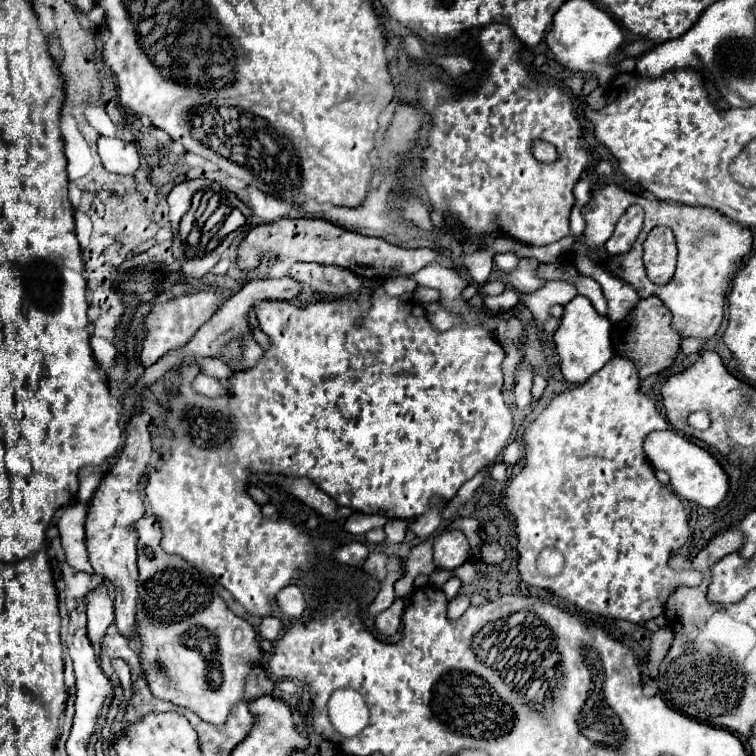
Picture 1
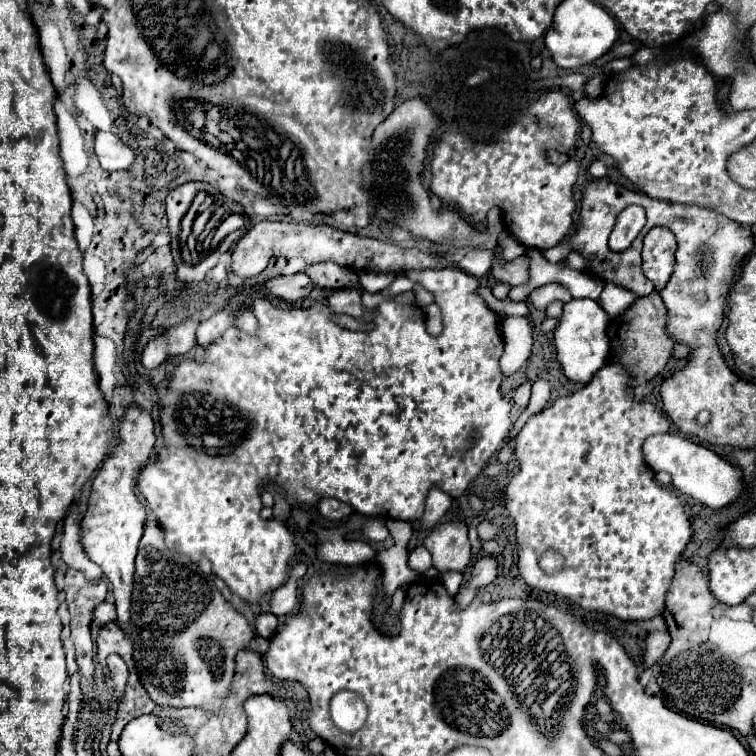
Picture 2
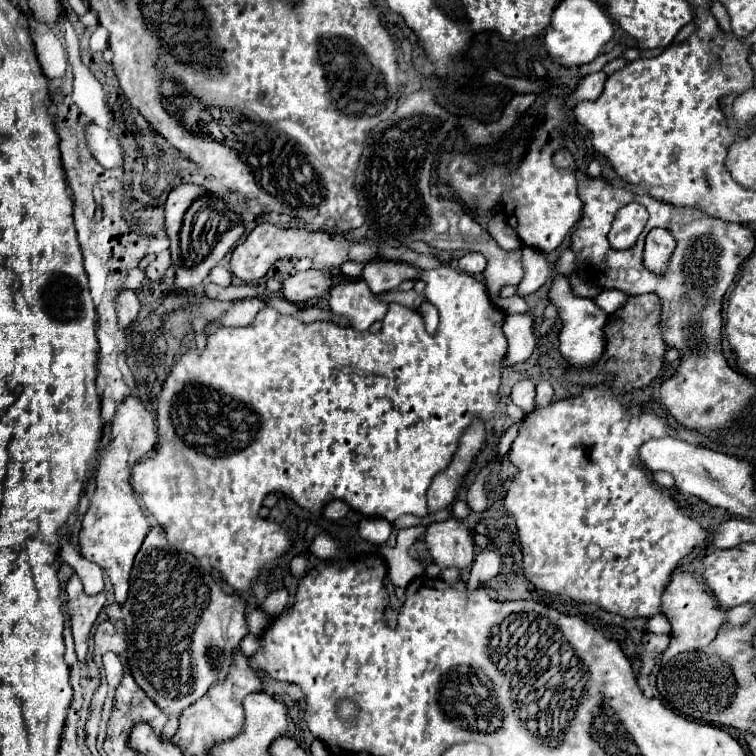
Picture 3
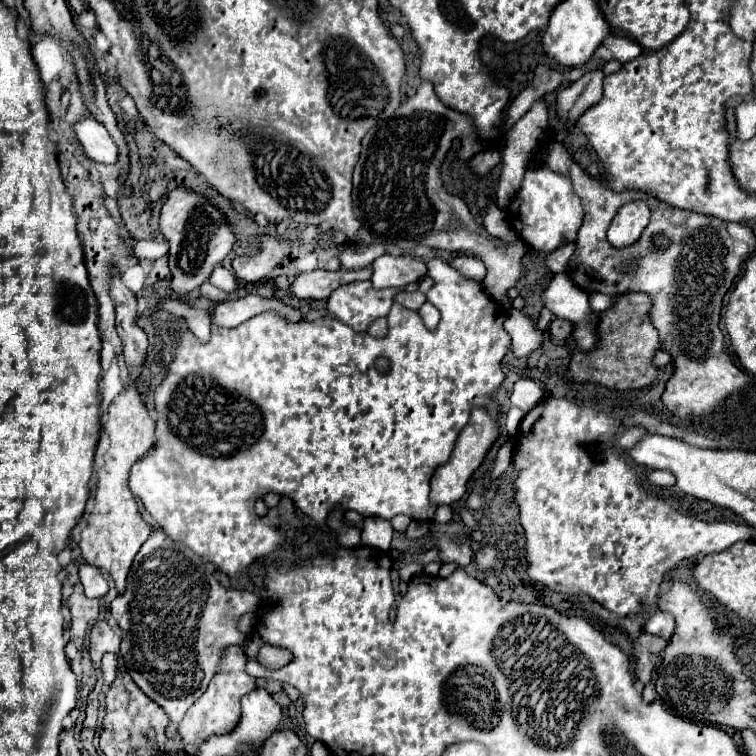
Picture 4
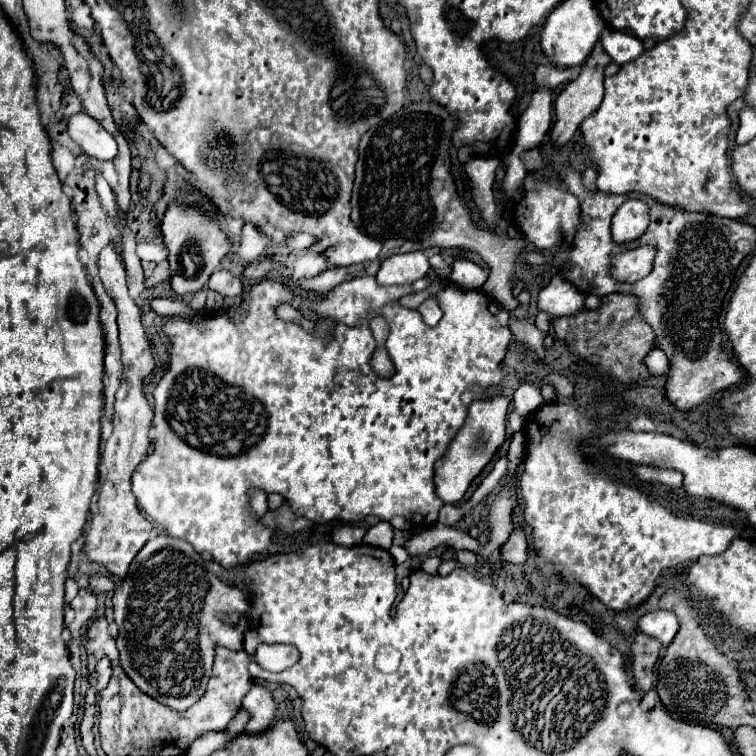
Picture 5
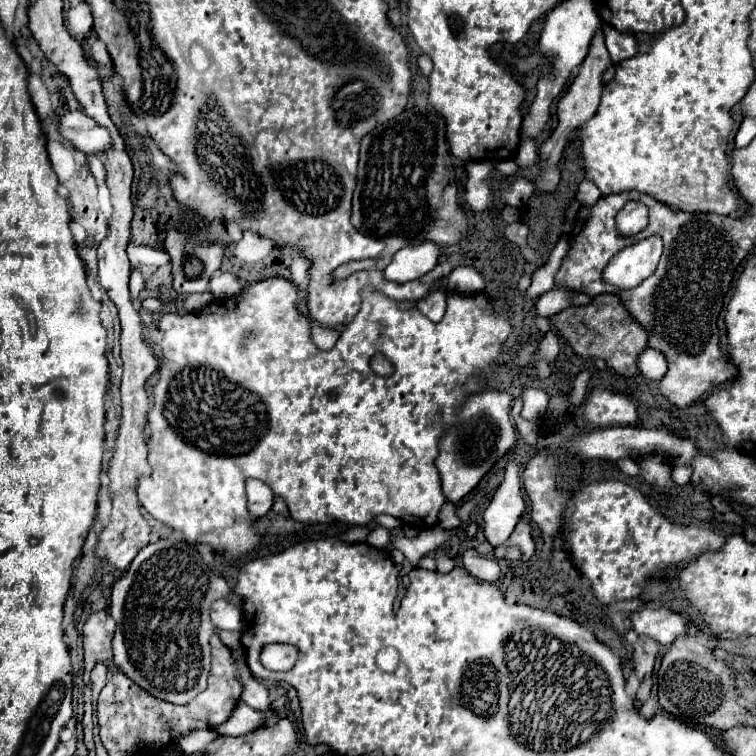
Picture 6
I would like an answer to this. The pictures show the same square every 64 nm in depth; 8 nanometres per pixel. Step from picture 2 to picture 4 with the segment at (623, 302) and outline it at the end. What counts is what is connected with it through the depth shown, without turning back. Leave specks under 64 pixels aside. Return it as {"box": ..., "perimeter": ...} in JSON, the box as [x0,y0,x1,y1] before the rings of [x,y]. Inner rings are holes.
{"box":[590,294,612,312],"perimeter":[[[590,294],[590,308],[594,312],[602,312],[606,308],[606,304],[612,302],[612,296],[604,296],[604,294]]]}

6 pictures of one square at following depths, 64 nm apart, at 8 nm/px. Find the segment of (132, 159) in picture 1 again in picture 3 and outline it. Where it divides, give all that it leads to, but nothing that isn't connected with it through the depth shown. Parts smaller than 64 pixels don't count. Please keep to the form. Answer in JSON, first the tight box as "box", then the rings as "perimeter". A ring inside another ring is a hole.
{"box":[84,124,124,168],"perimeter":[[[88,124],[84,128],[84,132],[86,132],[88,148],[90,148],[96,162],[100,162],[104,168],[122,166],[124,150],[118,144],[118,138],[110,130],[106,130],[98,124]]]}

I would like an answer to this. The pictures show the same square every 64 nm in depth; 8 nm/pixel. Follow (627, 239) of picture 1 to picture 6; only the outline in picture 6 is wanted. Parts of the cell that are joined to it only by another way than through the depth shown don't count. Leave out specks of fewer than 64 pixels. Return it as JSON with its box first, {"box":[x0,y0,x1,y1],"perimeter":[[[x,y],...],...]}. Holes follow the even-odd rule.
{"box":[616,202,648,236],"perimeter":[[[640,202],[626,204],[616,216],[616,226],[624,236],[632,236],[644,230],[644,224],[648,224],[648,210]]]}

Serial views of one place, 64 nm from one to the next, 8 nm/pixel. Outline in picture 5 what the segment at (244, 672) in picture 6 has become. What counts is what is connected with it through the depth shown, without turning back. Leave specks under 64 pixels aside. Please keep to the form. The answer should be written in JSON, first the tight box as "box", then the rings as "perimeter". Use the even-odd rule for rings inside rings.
{"box":[242,684,276,734],"perimeter":[[[252,684],[252,688],[248,690],[248,694],[242,700],[242,706],[252,714],[252,718],[246,726],[246,734],[258,734],[272,724],[276,704],[264,686]]]}

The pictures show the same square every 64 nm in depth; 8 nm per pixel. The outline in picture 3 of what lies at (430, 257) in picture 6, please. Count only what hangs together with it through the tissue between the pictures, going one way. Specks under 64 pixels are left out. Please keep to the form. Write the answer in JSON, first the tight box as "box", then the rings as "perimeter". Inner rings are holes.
{"box":[362,260,422,294],"perimeter":[[[374,260],[366,264],[362,280],[370,286],[372,292],[382,294],[396,290],[404,280],[418,280],[420,274],[422,270],[414,268],[412,264],[394,262],[394,260]]]}

